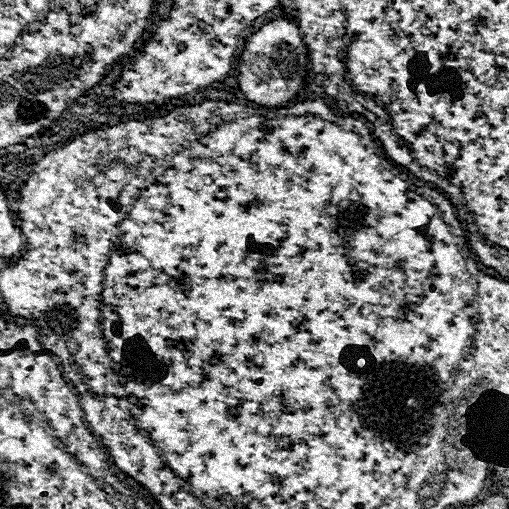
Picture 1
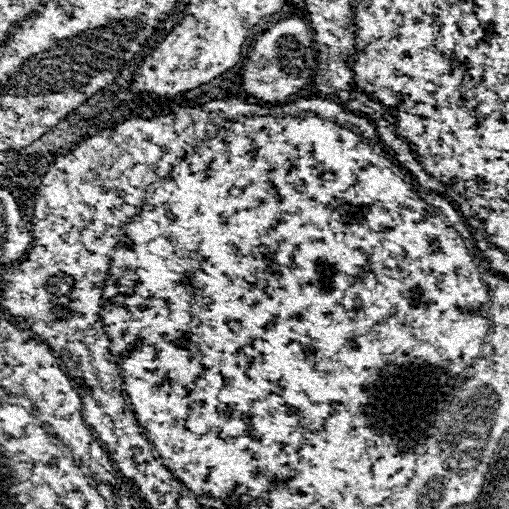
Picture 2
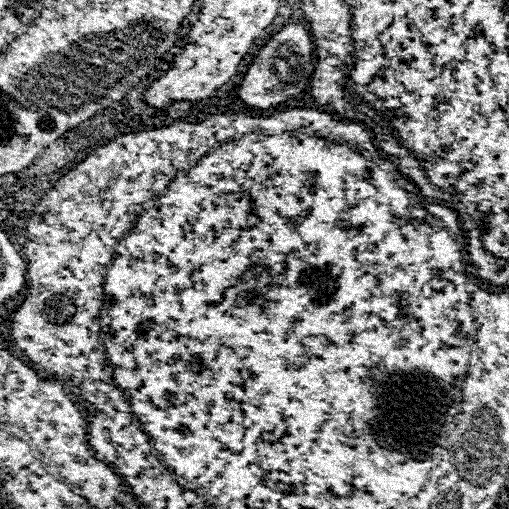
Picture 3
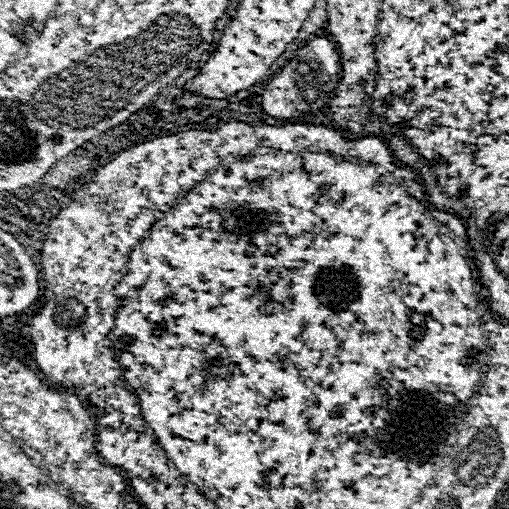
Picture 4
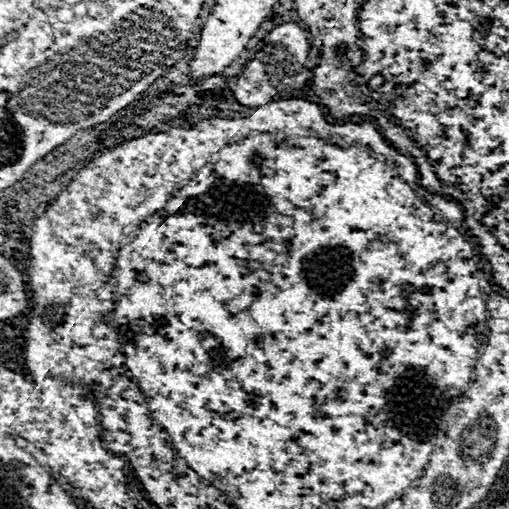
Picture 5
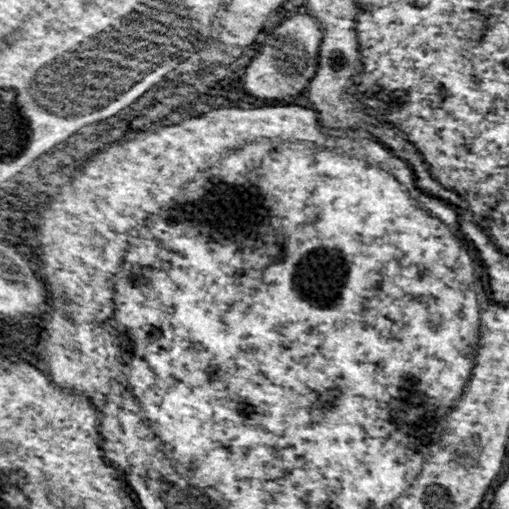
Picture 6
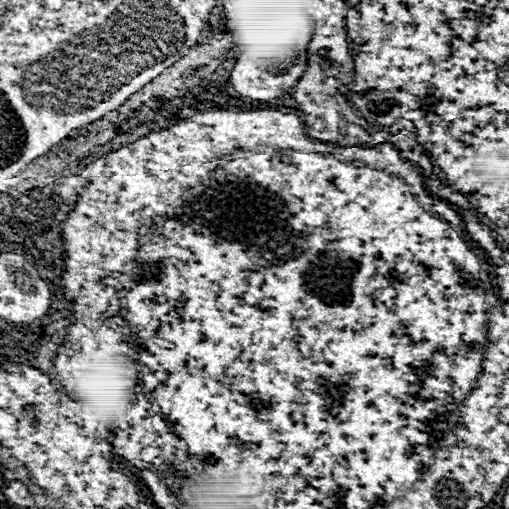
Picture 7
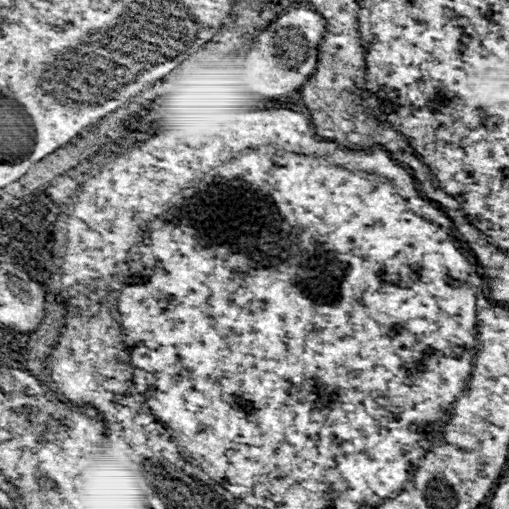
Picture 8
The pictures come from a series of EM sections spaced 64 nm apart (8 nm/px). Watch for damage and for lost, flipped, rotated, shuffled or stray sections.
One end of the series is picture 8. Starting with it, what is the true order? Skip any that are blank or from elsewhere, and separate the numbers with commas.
8, 7, 6, 5, 4, 3, 2, 1

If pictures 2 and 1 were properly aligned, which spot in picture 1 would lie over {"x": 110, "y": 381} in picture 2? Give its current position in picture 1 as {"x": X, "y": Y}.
{"x": 111, "y": 387}

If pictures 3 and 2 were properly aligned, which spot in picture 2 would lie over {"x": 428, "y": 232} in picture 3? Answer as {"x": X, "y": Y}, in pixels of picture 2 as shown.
{"x": 431, "y": 225}

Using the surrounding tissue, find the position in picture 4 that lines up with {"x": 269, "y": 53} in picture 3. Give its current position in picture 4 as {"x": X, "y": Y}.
{"x": 292, "y": 67}

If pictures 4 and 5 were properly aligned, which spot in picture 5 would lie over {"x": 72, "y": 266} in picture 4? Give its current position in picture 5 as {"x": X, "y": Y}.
{"x": 55, "y": 267}

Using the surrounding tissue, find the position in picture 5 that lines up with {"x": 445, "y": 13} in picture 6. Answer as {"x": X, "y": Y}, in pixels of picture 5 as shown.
{"x": 451, "y": 3}

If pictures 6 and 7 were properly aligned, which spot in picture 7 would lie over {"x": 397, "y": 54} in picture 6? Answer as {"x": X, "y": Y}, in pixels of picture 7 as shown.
{"x": 386, "y": 53}

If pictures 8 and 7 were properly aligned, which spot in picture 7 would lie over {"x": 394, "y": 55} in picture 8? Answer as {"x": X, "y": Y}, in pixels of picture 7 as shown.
{"x": 384, "y": 57}

